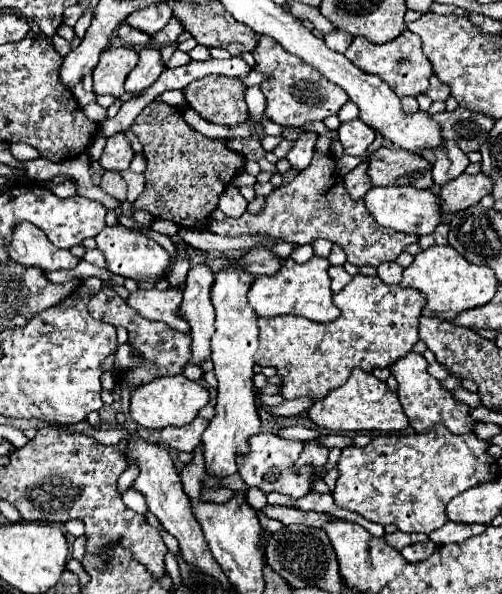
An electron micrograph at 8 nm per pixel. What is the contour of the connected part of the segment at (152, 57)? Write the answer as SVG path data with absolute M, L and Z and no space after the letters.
M158 47L140 49L140 61L134 67L134 71L130 71L130 75L124 83L126 93L130 93L132 97L136 97L138 93L144 93L154 81L158 81L160 73L162 73L160 49Z

